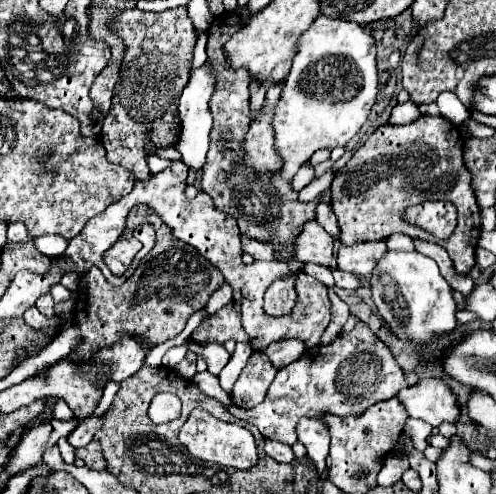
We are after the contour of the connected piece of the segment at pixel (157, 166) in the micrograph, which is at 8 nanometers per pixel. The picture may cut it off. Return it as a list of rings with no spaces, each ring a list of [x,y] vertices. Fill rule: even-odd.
[[[148,155],[147,156],[147,164],[150,168],[151,172],[156,174],[165,168],[169,167],[171,161],[169,159],[163,159],[158,157],[157,155]]]

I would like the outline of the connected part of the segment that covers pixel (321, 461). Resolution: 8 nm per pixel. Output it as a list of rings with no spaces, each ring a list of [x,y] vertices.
[[[302,418],[298,422],[298,440],[306,446],[310,460],[322,472],[326,468],[326,456],[330,450],[330,430],[328,424],[314,418]]]

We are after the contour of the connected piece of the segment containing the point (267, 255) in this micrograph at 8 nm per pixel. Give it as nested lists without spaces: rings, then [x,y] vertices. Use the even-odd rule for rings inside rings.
[[[242,238],[242,250],[256,260],[274,260],[274,246],[266,246],[264,242],[254,242],[250,238]]]

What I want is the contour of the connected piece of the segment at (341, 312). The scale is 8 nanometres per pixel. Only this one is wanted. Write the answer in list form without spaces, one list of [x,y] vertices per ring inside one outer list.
[[[328,288],[328,296],[330,302],[332,302],[332,320],[326,328],[326,332],[322,334],[322,344],[328,344],[332,338],[336,338],[342,330],[342,326],[346,324],[348,316],[350,316],[350,310],[348,306],[340,300],[338,295],[334,292],[334,288]]]

